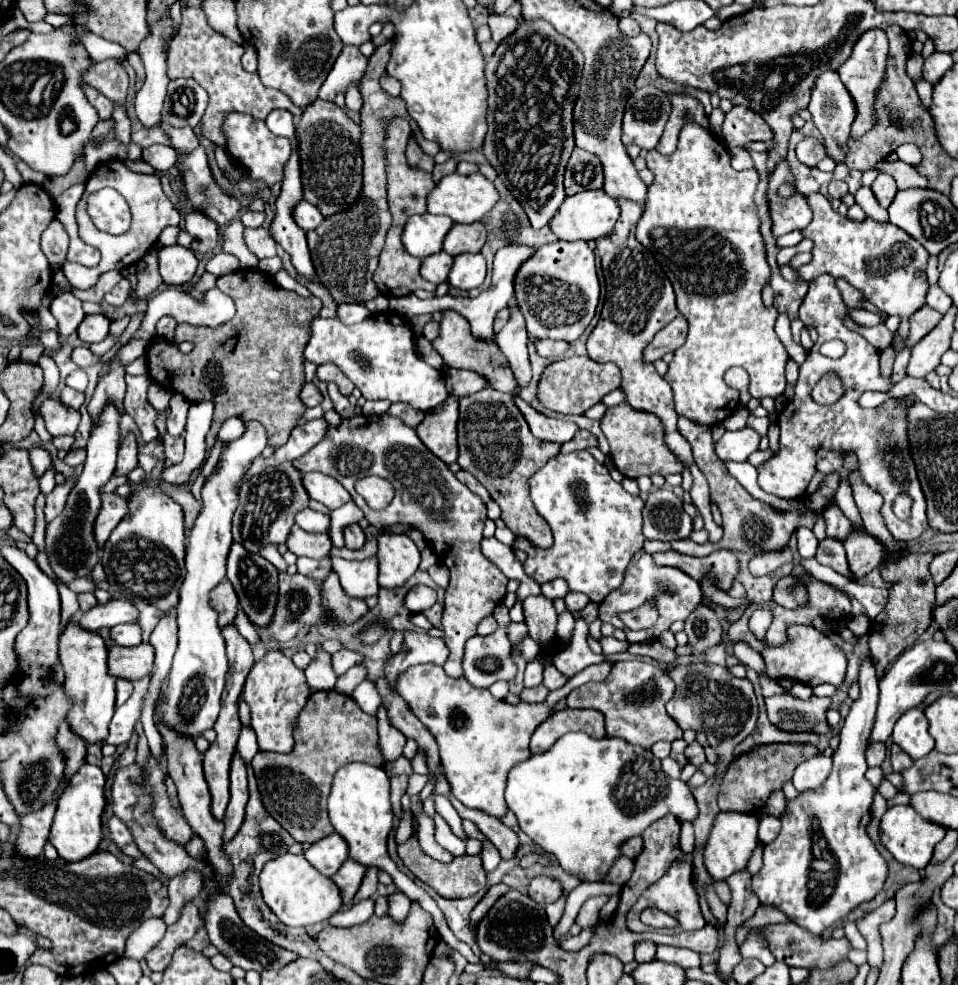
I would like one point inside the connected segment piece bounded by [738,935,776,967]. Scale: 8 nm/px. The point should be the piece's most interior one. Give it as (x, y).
(753, 947)

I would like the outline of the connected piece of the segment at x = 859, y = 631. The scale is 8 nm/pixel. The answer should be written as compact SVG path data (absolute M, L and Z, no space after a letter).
M854 615L854 621L846 621L848 629L856 635L864 635L868 631L868 625L870 625L870 619L866 615Z

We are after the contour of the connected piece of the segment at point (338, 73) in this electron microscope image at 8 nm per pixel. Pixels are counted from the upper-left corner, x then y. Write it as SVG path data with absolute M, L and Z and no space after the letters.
M353 45L343 48L322 85L322 91L318 93L318 97L324 101L334 102L339 93L346 93L352 81L360 81L366 71L368 59L360 53L359 48Z

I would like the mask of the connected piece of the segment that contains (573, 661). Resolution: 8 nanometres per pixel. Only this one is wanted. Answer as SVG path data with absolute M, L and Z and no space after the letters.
M576 629L570 641L570 647L562 649L562 653L556 653L556 657L552 659L554 667L558 671L562 671L566 677L576 675L580 669L592 665L592 663L602 663L606 661L604 655L594 655L590 651L590 647L586 645L586 629Z

